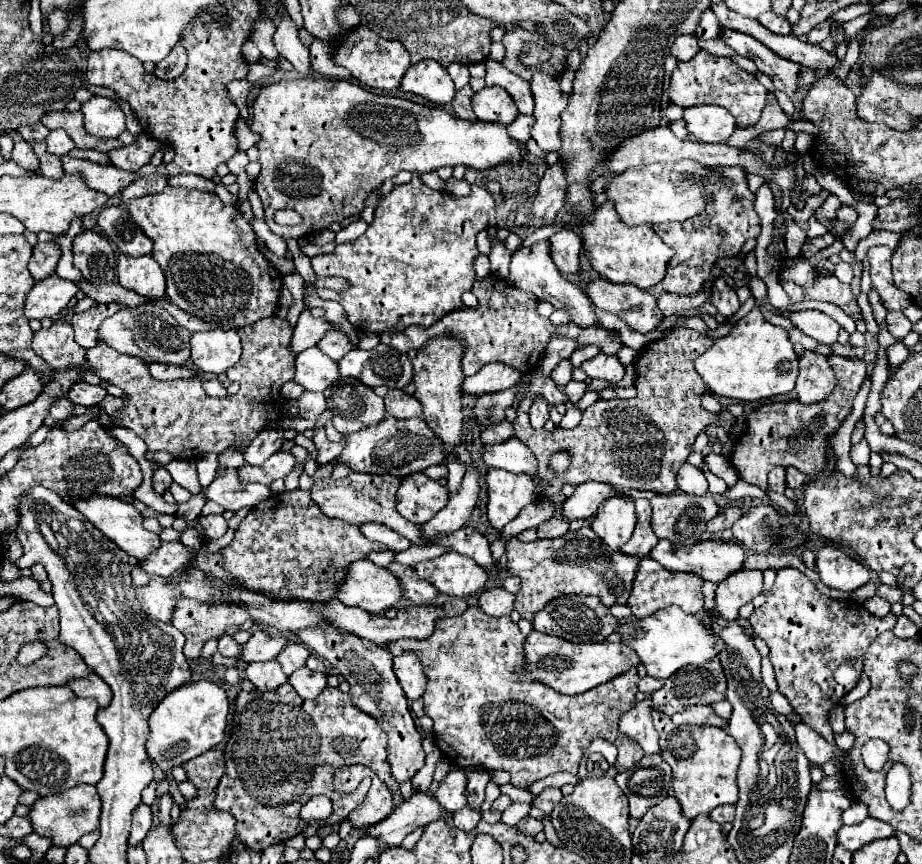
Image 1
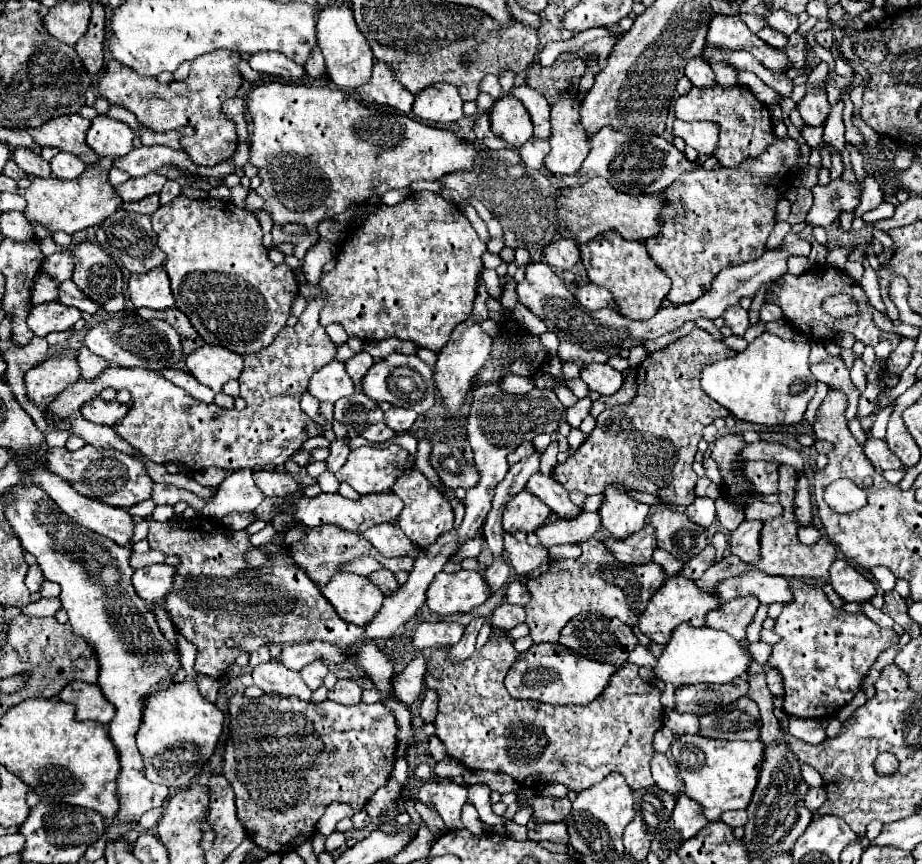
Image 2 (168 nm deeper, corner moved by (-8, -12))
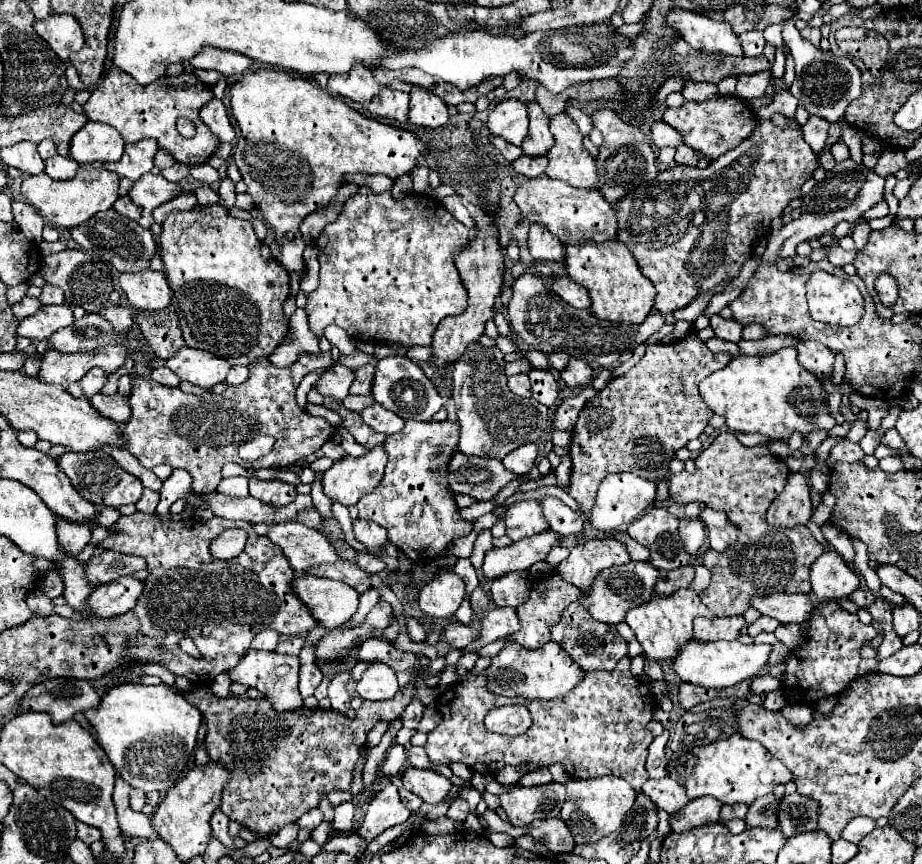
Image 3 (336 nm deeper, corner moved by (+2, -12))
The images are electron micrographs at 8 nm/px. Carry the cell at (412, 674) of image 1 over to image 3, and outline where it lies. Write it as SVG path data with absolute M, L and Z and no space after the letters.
M373 664L369 666L361 680L355 686L355 692L359 698L363 700L389 700L391 696L397 694L397 676L393 672L393 668L389 668L387 664Z

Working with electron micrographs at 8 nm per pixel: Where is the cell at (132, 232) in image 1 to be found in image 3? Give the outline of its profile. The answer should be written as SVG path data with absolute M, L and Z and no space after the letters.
M105 210L95 214L87 224L79 224L69 230L71 238L83 248L97 254L101 260L113 264L119 272L143 272L149 268L151 258L155 254L155 240L153 234L145 228L141 228L135 220L129 220L127 216L121 216L119 212Z

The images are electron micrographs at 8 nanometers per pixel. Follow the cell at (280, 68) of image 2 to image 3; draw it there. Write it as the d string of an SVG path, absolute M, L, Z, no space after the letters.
M207 46L201 52L197 52L189 64L199 70L215 70L223 76L231 76L231 74L247 72L253 66L253 60L239 52L227 52L221 48Z

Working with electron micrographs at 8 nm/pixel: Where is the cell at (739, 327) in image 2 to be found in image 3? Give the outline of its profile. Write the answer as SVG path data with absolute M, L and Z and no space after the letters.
M713 316L711 318L711 328L713 328L715 336L721 338L721 340L729 340L729 342L739 342L741 340L743 326L735 320L725 320L721 316Z

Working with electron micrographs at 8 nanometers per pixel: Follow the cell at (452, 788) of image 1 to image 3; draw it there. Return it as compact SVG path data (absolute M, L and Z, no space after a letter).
M407 768L401 780L409 792L417 794L427 804L439 804L451 790L451 782L433 770Z

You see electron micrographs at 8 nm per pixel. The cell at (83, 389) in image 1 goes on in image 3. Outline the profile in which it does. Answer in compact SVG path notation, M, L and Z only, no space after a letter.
M97 394L89 400L105 418L111 418L117 424L125 424L131 418L129 396L125 396L125 394L111 394L111 396Z

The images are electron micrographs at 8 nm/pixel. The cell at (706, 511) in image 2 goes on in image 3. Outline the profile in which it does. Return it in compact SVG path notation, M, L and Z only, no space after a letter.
M681 520L679 522L679 534L681 534L681 540L685 544L685 552L689 556L695 556L699 554L703 542L705 542L705 528L703 528L703 522L701 520Z

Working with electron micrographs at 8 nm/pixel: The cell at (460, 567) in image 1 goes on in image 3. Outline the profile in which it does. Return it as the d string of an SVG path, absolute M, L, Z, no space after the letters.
M441 570L421 588L419 608L429 618L451 618L465 598L465 582L451 570Z

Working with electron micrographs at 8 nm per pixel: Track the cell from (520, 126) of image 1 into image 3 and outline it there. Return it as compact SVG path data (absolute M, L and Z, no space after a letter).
M523 154L513 162L513 168L515 168L515 172L519 172L527 178L539 178L547 168L547 158L545 156L543 158L527 158Z

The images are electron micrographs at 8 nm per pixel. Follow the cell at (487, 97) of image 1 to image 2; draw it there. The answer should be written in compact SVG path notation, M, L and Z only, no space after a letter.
M511 94L499 98L489 114L491 132L503 138L513 148L521 148L533 136L533 124L529 112Z

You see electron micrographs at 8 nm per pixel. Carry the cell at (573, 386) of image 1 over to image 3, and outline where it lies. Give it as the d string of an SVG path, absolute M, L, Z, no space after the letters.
M533 368L529 372L529 380L531 380L531 386L533 386L533 398L539 400L539 404L553 406L557 402L559 386L557 386L557 378L551 370Z

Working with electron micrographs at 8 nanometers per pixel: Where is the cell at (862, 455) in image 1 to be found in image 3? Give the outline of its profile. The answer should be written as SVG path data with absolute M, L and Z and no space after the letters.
M781 348L771 356L739 354L723 370L707 376L699 384L699 392L715 414L725 416L731 432L751 432L763 434L771 440L789 440L793 432L799 432L803 438L807 438L813 430L831 430L837 424L831 412L823 412L821 384L815 380L815 376L811 376L811 372L807 372L807 368L799 364L795 348Z

